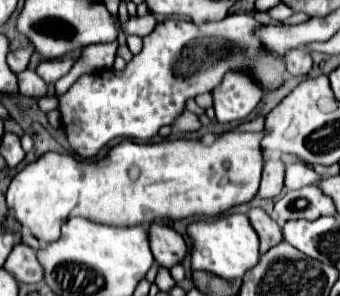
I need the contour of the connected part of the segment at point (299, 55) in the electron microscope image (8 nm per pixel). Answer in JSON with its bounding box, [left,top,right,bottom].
[286,49,312,75]

